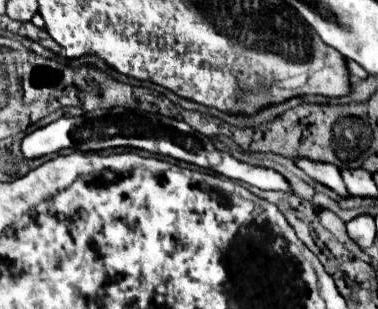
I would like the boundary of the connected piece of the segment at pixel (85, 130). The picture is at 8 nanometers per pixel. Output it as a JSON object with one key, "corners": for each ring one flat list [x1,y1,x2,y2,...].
{"corners":[[111,108,111,110,87,112,77,118,63,116,57,122,51,122,47,126,37,128,35,132,27,134,21,142,21,152,23,152,23,158,27,158,27,160,35,160,45,154,55,154,65,148,73,148,73,150,81,150,81,152,99,152,99,150,109,150,109,148,137,148,137,150,147,150,151,154,171,156,175,160,193,164,203,170,211,170,211,172,227,176,231,180,241,180,241,182,245,182,249,186,257,186,261,190,291,192,287,180,281,174,277,174,275,170,257,168,257,166,235,160,231,154,217,150,207,136,193,132,183,120,165,118,161,114,145,114,141,110]]}

